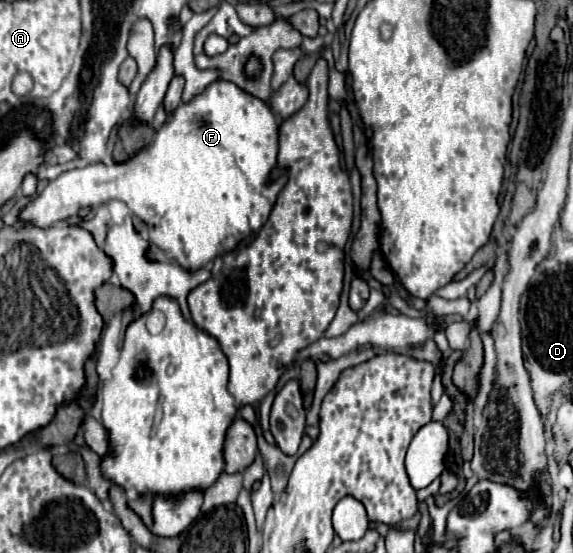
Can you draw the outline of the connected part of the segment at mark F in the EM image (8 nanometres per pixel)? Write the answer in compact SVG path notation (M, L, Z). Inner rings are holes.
M217 79L189 103L181 103L171 111L147 147L123 163L91 163L61 173L21 211L21 219L37 227L51 227L75 215L81 207L99 207L117 199L147 225L151 245L183 269L197 271L217 255L235 251L245 237L257 233L269 219L277 193L287 183L287 171L279 179L271 179L271 171L277 167L277 147L279 123L269 103L239 89L231 81Z

